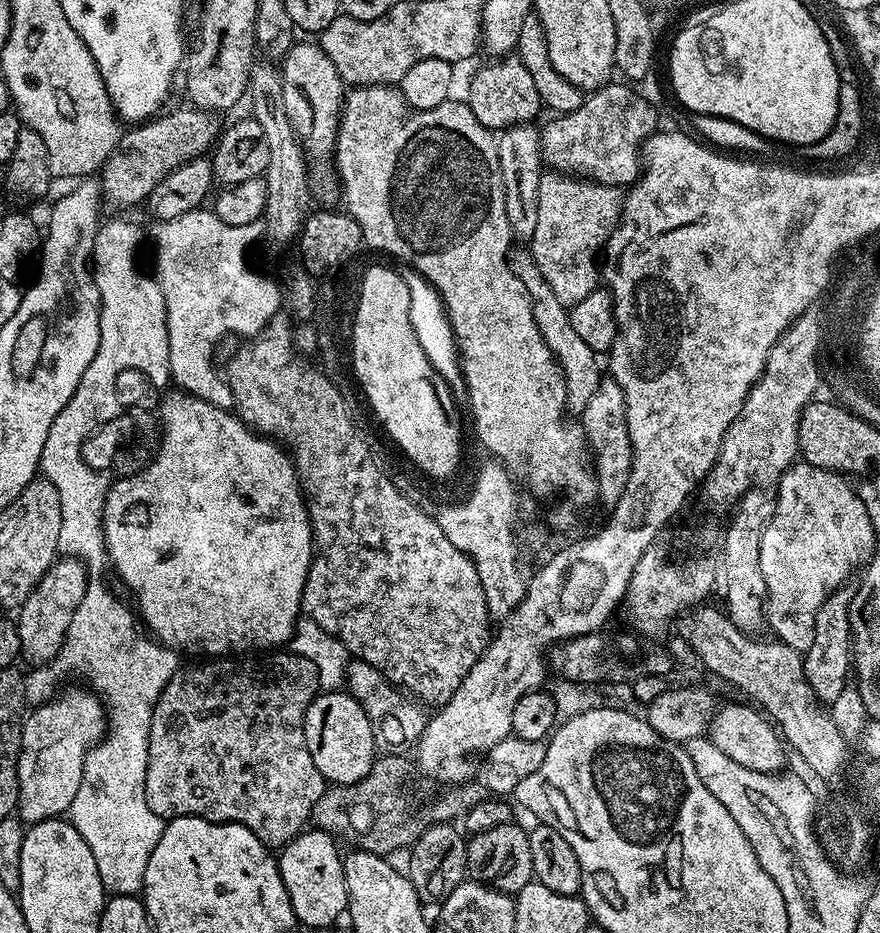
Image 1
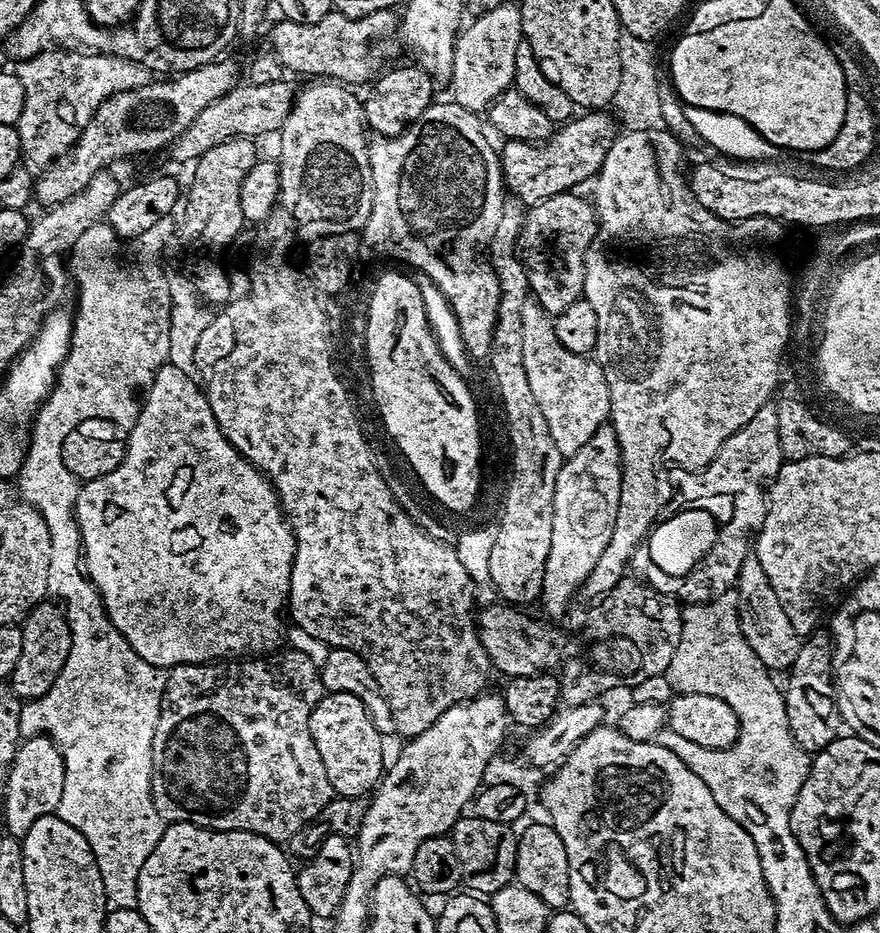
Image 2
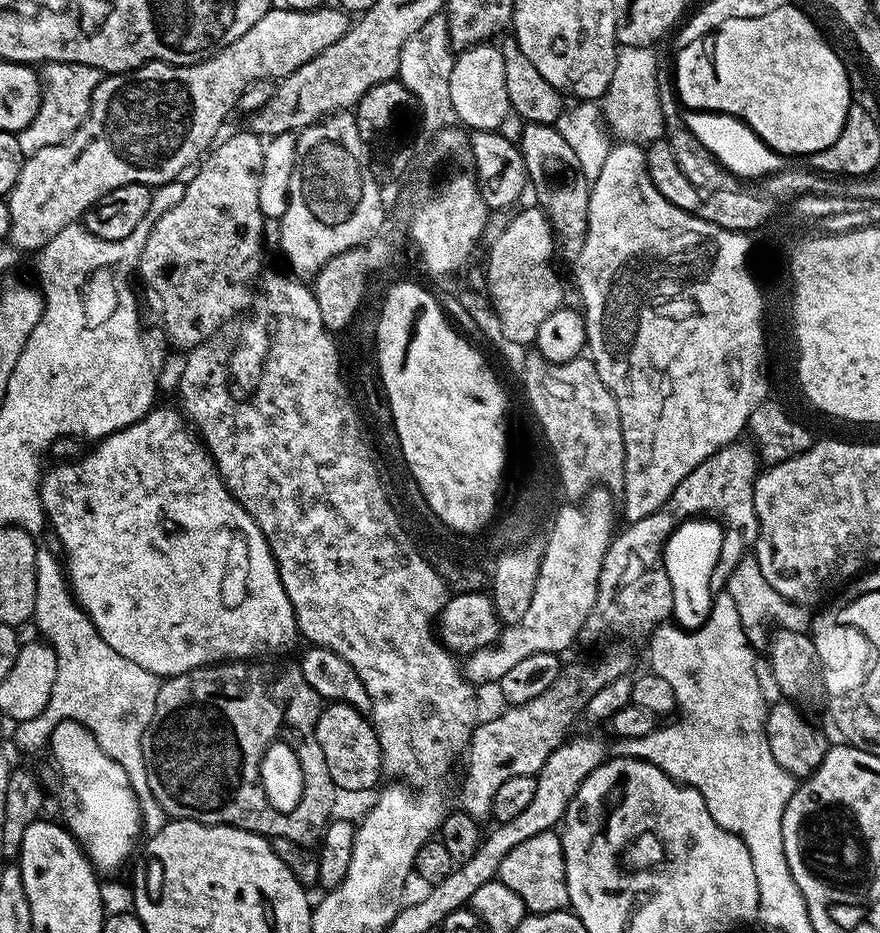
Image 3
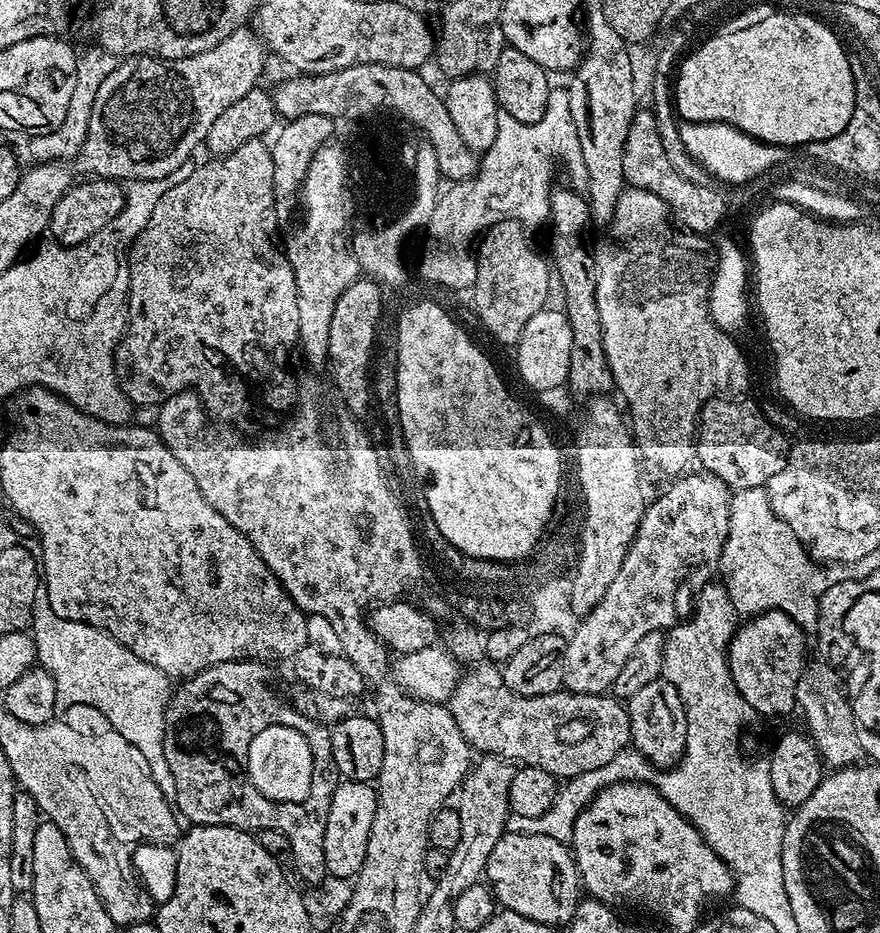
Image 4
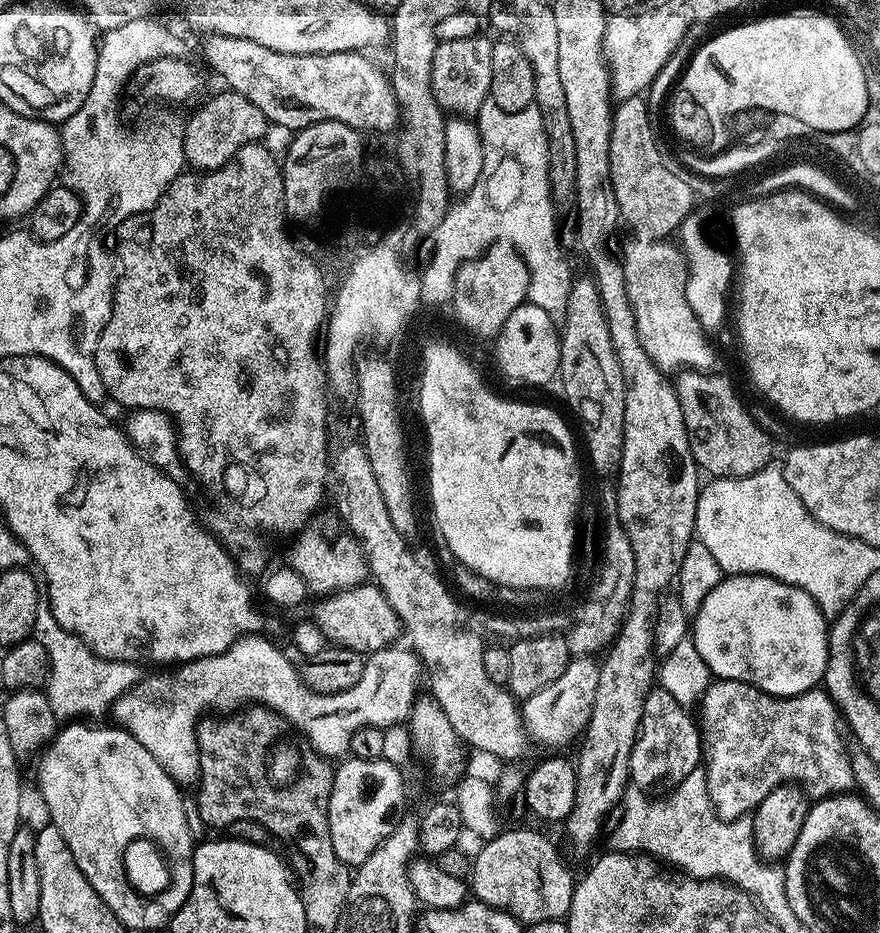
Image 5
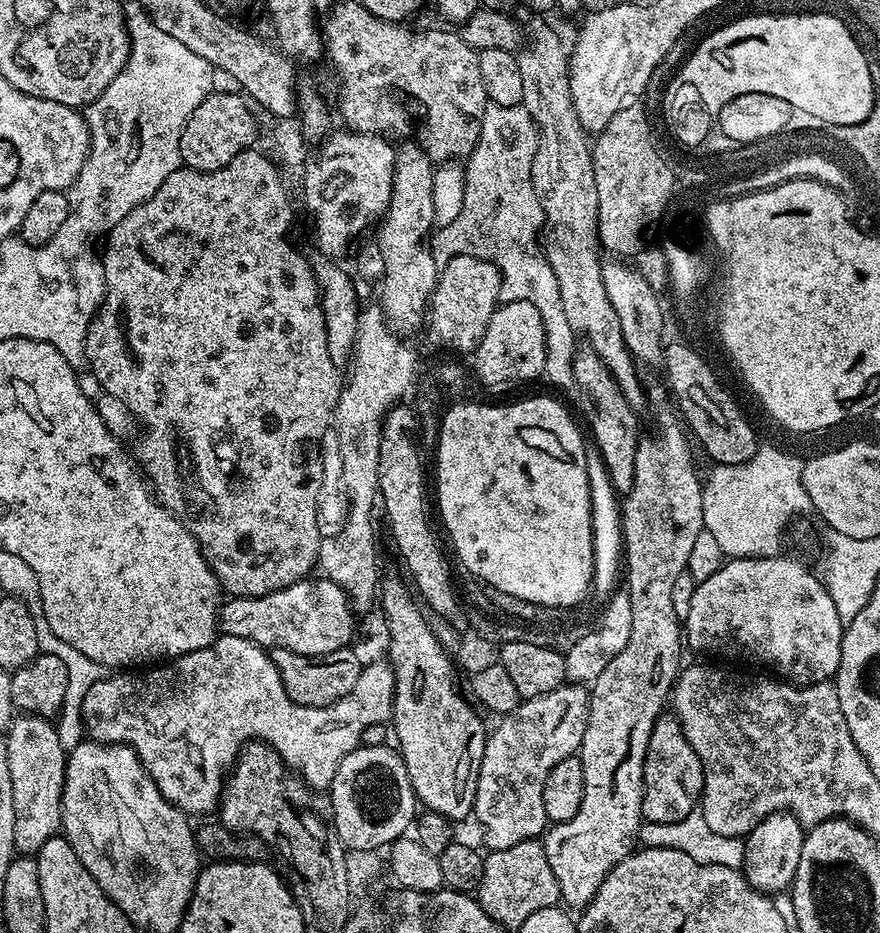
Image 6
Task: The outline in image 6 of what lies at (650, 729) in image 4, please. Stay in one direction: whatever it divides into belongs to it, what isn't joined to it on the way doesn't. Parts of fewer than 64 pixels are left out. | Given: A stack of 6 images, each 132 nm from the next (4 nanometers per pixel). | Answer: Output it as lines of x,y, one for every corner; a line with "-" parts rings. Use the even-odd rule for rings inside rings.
662,714
654,722
644,759
644,793
641,817
649,824
678,822
697,807
704,791
704,767
686,742
686,734
675,714

